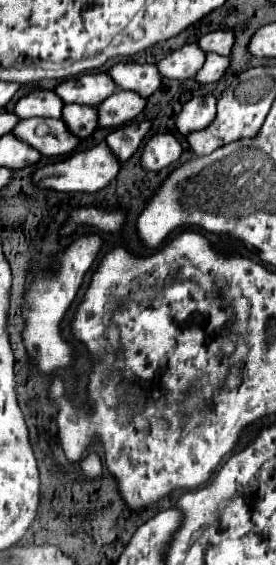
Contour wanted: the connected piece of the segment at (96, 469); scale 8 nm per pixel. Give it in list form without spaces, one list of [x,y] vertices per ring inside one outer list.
[[[91,453],[87,459],[83,459],[83,461],[81,461],[81,469],[83,469],[83,473],[85,473],[87,477],[97,477],[97,475],[101,475],[101,459],[99,459],[99,455]]]

